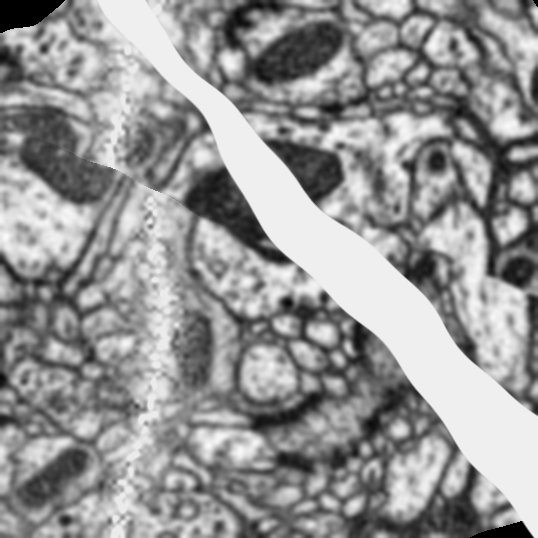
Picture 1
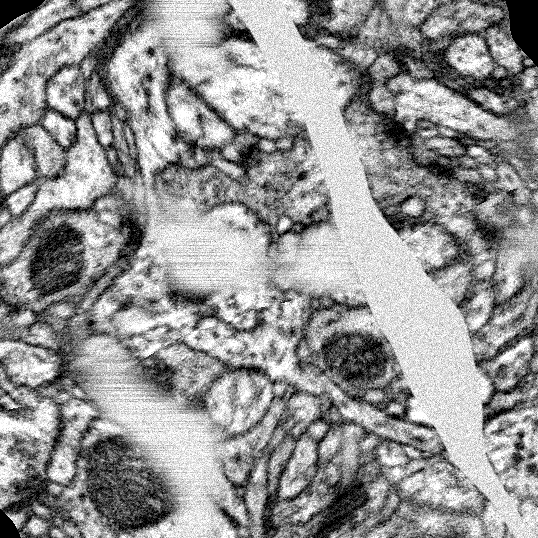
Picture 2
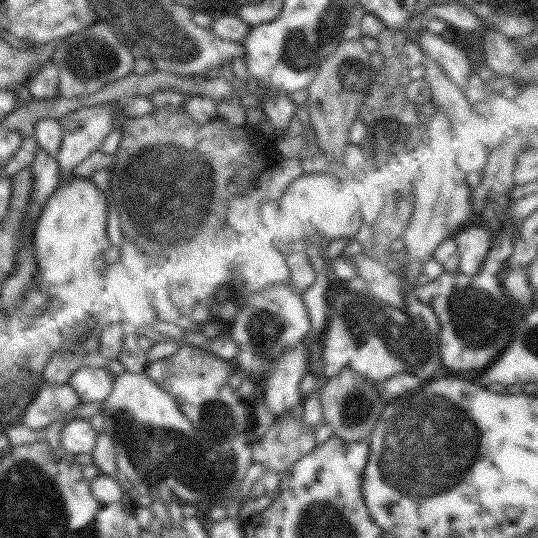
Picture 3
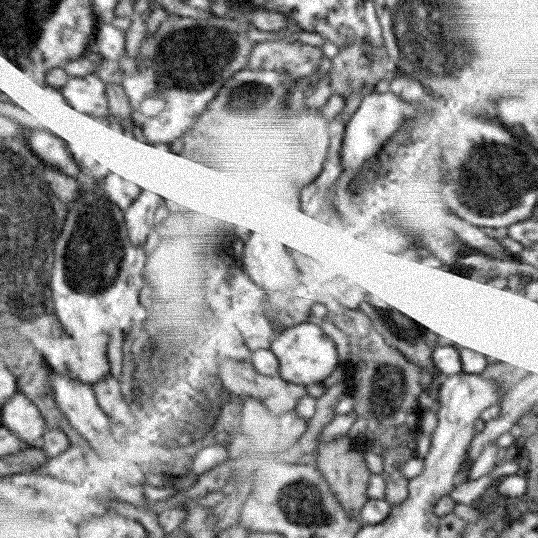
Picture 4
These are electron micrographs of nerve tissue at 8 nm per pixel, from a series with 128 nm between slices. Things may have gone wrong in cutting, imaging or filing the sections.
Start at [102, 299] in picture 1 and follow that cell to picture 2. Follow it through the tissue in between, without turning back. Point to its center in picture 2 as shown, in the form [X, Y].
[237, 458]

